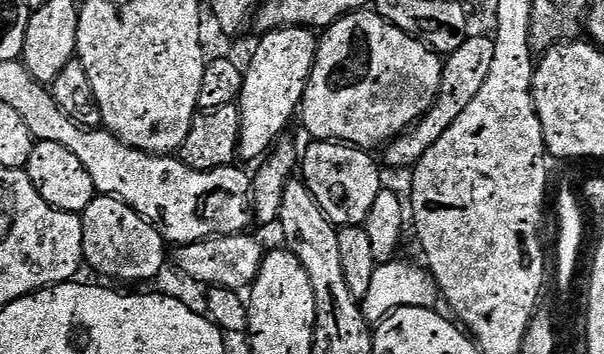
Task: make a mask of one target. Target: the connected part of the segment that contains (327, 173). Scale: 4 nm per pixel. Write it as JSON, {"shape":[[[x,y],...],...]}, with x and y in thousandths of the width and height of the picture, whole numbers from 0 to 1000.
{"shape":[[[525,395],[512,404],[512,418],[500,429],[500,506],[520,548],[530,590],[540,605],[540,616],[558,638],[601,636],[613,605],[613,588],[632,534],[632,475],[616,444],[614,427],[591,418],[588,407],[566,407],[553,395]]]}

